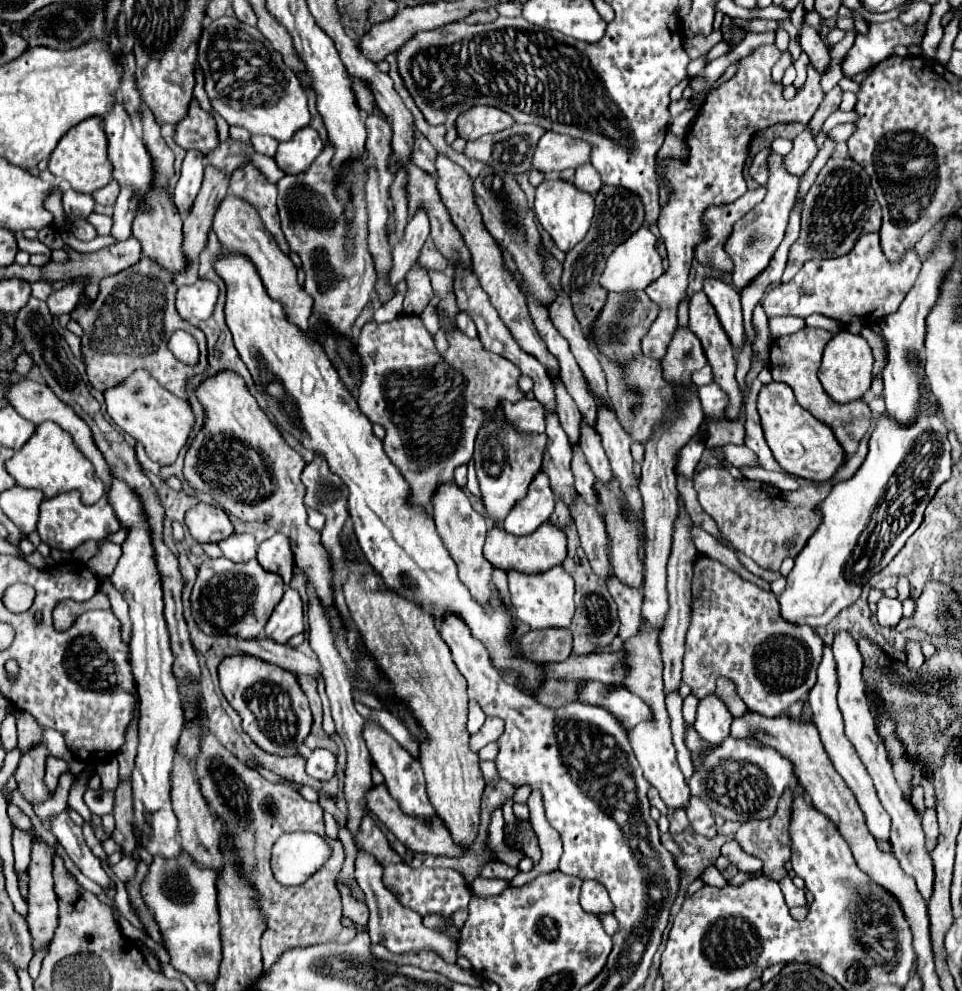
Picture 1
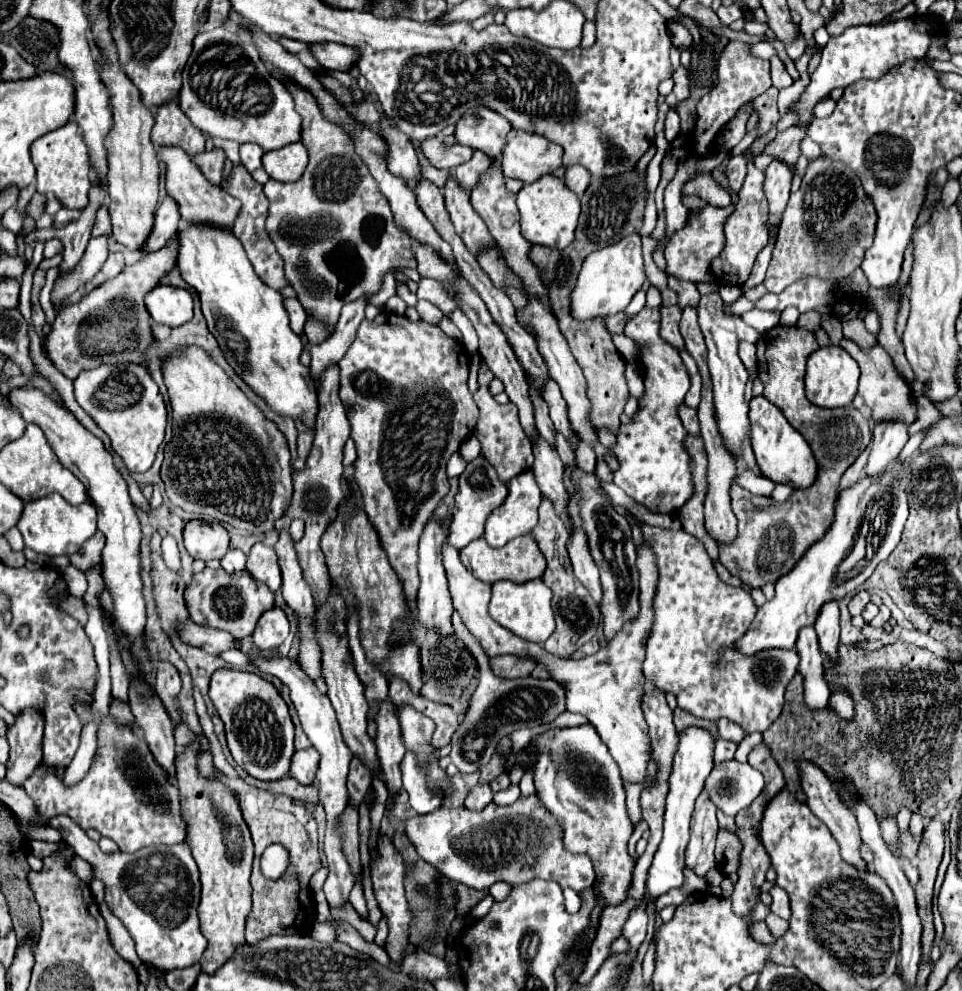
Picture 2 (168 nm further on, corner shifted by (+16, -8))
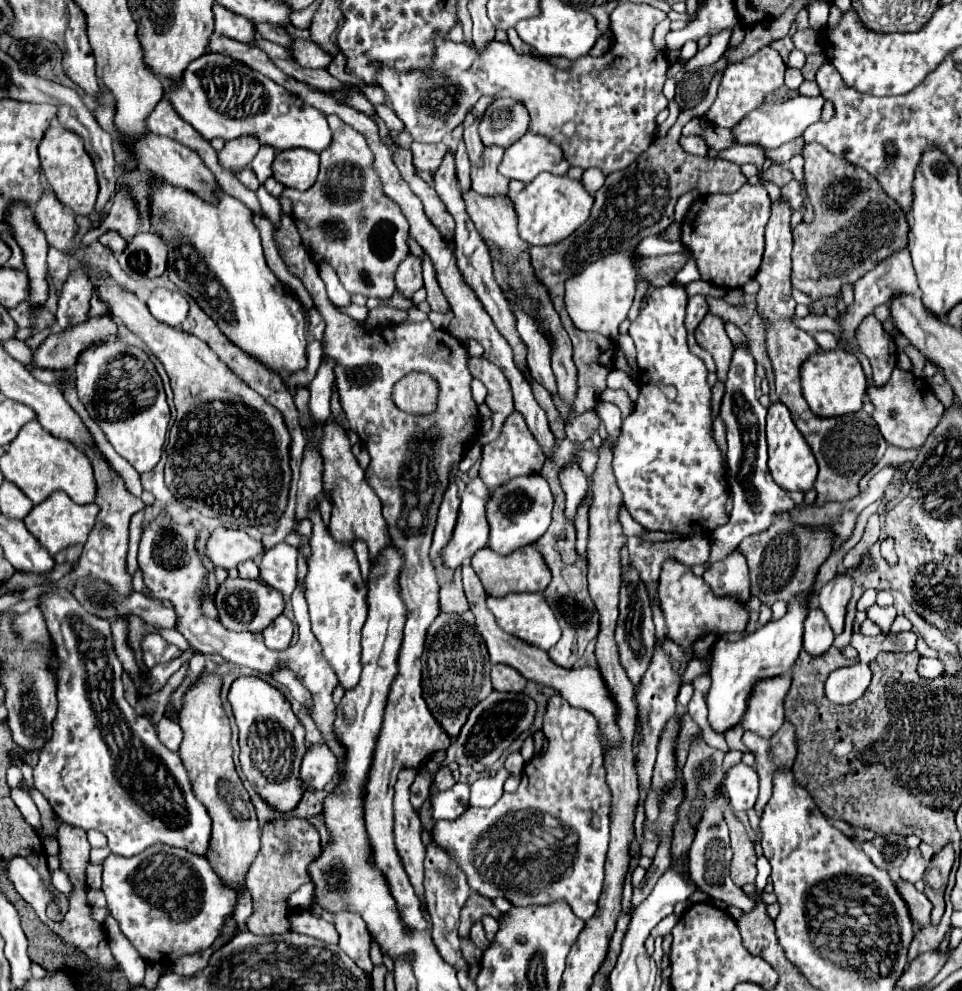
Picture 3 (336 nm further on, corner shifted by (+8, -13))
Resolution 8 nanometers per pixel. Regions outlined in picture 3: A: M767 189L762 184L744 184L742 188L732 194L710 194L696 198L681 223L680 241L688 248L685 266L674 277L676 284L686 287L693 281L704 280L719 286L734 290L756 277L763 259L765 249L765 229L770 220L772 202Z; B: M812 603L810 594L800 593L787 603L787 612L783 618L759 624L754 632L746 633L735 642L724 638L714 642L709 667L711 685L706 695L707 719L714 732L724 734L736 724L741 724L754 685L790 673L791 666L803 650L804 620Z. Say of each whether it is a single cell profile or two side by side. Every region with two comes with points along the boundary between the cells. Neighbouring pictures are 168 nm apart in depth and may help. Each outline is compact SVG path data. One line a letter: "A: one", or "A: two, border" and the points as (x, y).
A: two, border (688, 252), (694, 256), (696, 268), (701, 278)
B: one

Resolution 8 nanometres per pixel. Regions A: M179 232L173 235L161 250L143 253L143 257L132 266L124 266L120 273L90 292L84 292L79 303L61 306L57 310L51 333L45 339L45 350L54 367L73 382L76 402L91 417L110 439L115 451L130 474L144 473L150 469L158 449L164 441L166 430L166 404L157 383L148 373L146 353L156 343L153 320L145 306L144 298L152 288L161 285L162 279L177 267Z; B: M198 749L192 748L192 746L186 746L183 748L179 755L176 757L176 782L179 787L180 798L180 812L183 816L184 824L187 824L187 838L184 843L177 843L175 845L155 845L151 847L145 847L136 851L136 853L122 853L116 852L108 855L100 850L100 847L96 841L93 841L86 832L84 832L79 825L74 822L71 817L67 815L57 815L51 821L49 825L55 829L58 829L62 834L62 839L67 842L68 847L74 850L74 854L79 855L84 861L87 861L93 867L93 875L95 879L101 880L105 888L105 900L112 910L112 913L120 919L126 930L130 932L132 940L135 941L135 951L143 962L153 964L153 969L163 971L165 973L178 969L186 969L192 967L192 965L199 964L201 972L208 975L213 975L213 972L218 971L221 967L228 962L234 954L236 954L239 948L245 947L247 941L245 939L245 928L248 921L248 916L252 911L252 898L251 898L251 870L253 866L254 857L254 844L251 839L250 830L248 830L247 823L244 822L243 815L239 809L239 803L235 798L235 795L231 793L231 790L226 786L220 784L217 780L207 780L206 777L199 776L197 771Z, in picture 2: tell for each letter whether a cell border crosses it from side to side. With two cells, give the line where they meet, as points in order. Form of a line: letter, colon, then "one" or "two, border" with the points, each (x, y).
A: two, border (147, 372), (139, 363), (104, 363), (95, 368), (83, 369), (74, 382)
B: two, border (185, 841), (198, 870), (200, 897), (196, 912), (200, 930), (207, 943), (199, 963)

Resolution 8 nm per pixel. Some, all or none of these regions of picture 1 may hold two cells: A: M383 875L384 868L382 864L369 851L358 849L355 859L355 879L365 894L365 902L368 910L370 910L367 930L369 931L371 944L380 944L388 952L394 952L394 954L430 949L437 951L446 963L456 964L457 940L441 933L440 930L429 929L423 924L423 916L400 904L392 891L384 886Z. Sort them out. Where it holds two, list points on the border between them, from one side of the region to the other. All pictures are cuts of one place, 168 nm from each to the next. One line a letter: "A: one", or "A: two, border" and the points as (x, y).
A: one

